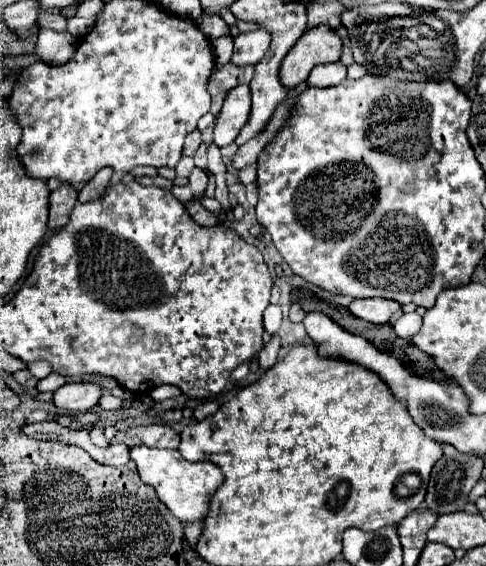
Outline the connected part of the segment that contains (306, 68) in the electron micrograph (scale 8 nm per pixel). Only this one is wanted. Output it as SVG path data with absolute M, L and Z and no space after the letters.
M327 25L305 31L285 55L279 67L279 81L287 89L297 87L299 83L307 81L315 65L339 61L341 47L341 39Z

